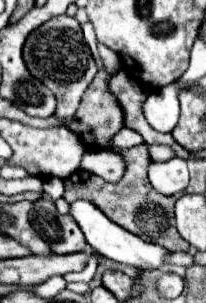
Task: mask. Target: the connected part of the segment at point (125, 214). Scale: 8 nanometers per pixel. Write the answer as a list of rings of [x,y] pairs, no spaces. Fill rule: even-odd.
[[[133,146],[127,150],[117,150],[115,152],[123,158],[125,162],[125,174],[119,182],[109,184],[103,182],[103,178],[95,176],[95,174],[71,174],[65,180],[65,200],[71,204],[75,200],[89,200],[93,204],[97,204],[97,208],[111,218],[115,224],[123,226],[125,230],[133,232],[135,236],[139,236],[141,240],[159,244],[171,252],[177,250],[187,250],[187,242],[179,236],[177,228],[175,228],[175,214],[173,214],[173,206],[177,202],[177,198],[181,194],[173,194],[173,196],[163,196],[159,192],[155,192],[155,188],[149,184],[147,178],[147,166],[149,166],[149,150],[147,146]]]

